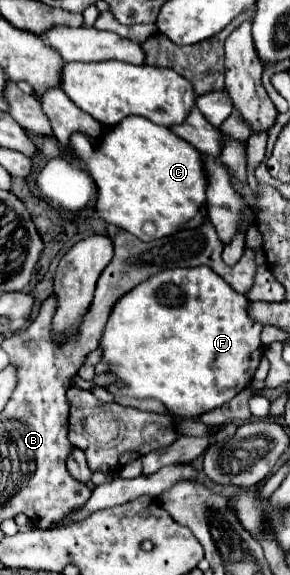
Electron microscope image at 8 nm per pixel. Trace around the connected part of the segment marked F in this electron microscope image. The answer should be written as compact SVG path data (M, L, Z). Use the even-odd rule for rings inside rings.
M206 265L164 269L164 273L142 281L136 289L128 291L126 297L116 301L100 337L102 363L110 365L108 373L116 379L116 383L108 385L108 391L114 397L156 399L168 413L178 417L198 417L222 407L252 381L264 355L260 343L262 325L248 317L246 307L248 299L232 291L226 281Z

